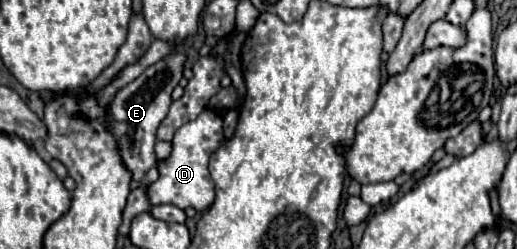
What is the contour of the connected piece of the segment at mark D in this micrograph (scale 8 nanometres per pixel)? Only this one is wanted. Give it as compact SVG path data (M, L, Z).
M205 109L195 121L189 121L175 131L173 151L171 151L169 159L157 163L159 179L149 185L151 205L171 203L181 209L193 207L197 211L205 211L213 203L215 185L211 181L207 165L209 165L211 153L221 145L221 131L223 131L223 119L213 109Z

